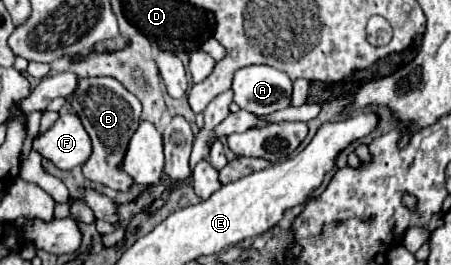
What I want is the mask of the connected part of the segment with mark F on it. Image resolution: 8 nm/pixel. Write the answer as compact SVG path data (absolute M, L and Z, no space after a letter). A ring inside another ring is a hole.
M67 113L45 135L35 137L33 149L59 169L73 169L91 157L91 139L81 119L75 113Z

